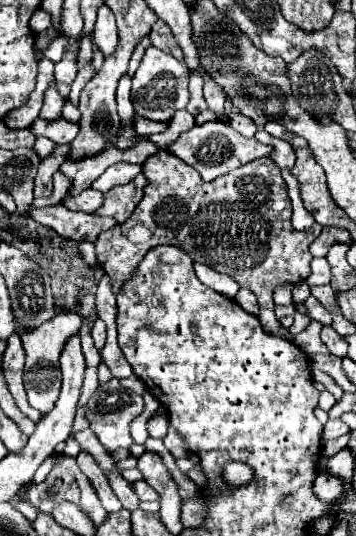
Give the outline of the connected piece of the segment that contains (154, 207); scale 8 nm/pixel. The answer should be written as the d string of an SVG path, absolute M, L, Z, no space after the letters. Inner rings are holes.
M158 151L148 157L142 171L148 185L132 217L100 233L94 241L96 261L110 277L114 295L118 295L126 279L136 273L142 257L152 247L176 245L194 261L218 273L226 273L240 287L250 289L260 305L258 319L262 329L270 335L292 339L274 317L272 293L276 285L306 281L312 261L308 245L320 235L322 225L314 223L306 231L296 231L292 227L292 201L278 165L274 165L270 157L264 157L206 183L200 179L198 171L170 151Z

